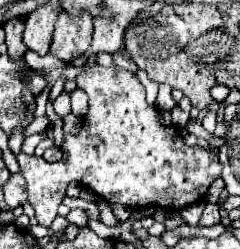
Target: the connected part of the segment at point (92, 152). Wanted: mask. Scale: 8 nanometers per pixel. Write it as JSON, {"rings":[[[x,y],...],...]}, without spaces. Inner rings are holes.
{"rings":[[[84,65],[82,71],[76,77],[78,87],[88,95],[88,113],[80,121],[80,131],[76,135],[66,133],[62,149],[68,153],[68,161],[62,160],[49,163],[43,157],[35,155],[18,155],[20,173],[26,179],[26,191],[28,191],[28,203],[36,211],[36,219],[40,225],[50,227],[56,209],[62,203],[66,195],[66,185],[70,181],[78,181],[86,189],[94,191],[102,199],[106,199],[110,205],[120,203],[124,207],[150,207],[150,205],[162,205],[170,209],[182,209],[186,205],[192,205],[196,201],[202,201],[210,183],[220,175],[222,167],[218,161],[218,155],[212,151],[194,145],[188,147],[182,139],[182,135],[176,131],[174,125],[162,125],[158,121],[158,109],[150,107],[146,101],[144,87],[140,79],[120,67],[100,67],[100,65]]]}

